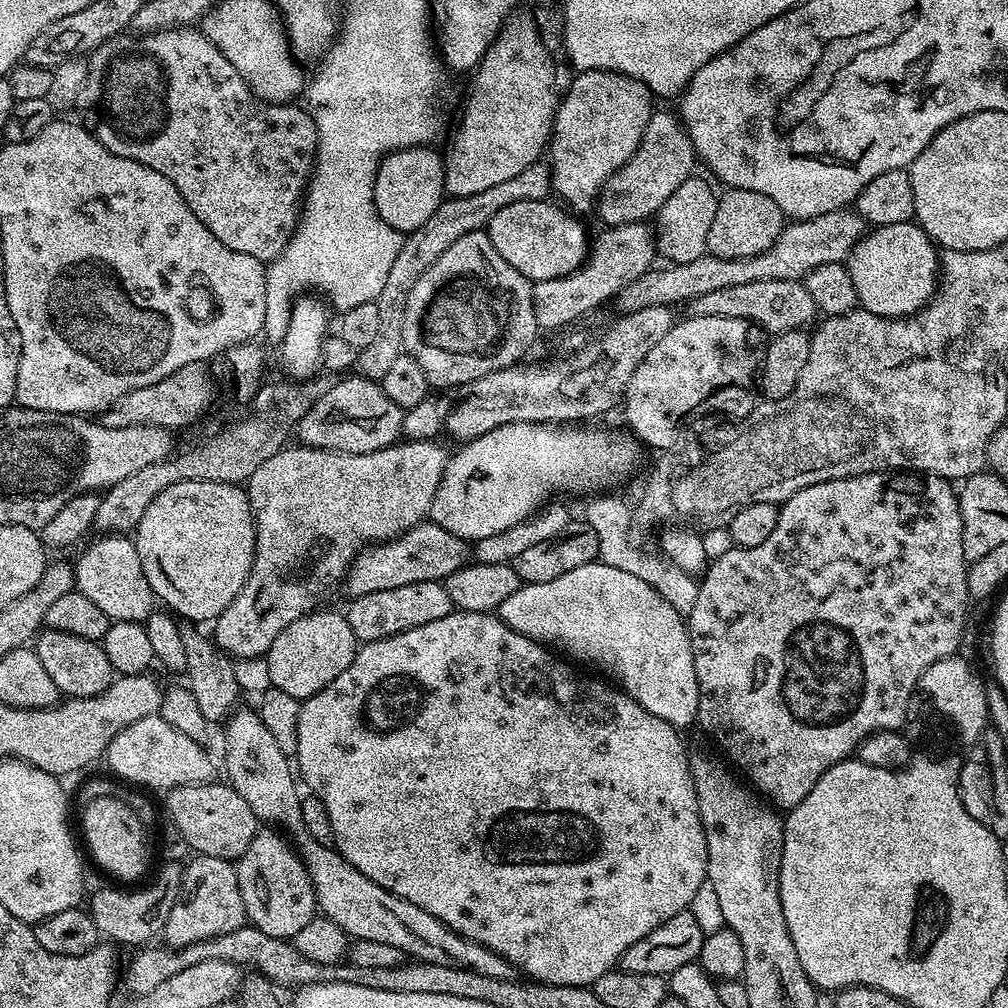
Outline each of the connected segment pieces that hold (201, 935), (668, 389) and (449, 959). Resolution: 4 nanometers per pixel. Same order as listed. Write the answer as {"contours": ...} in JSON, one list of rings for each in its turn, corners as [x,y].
{"contours":[[[[193,855],[183,865],[180,893],[175,906],[170,910],[170,918],[166,918],[164,923],[163,943],[173,949],[184,948],[194,942],[230,934],[245,924],[246,917],[242,896],[238,890],[235,863],[213,856]]],[[[692,316],[681,322],[673,323],[671,330],[638,362],[630,386],[622,405],[622,413],[628,419],[631,435],[641,445],[649,444],[659,450],[672,450],[677,447],[676,431],[684,424],[684,419],[704,416],[707,412],[721,412],[728,418],[749,416],[758,403],[758,352],[752,349],[754,326],[742,318],[706,318]]],[[[237,707],[223,725],[227,783],[231,784],[235,792],[242,794],[242,798],[246,798],[246,806],[254,810],[257,821],[292,831],[291,839],[310,874],[316,906],[322,915],[334,922],[334,926],[342,929],[353,941],[369,940],[395,946],[404,952],[405,957],[421,964],[469,968],[474,970],[474,974],[486,974],[489,978],[513,979],[512,964],[494,954],[494,950],[458,935],[438,922],[432,914],[426,914],[426,910],[414,906],[414,902],[406,902],[406,898],[398,898],[382,886],[370,882],[370,878],[350,866],[350,862],[346,862],[335,847],[319,844],[314,838],[310,838],[300,822],[302,796],[301,793],[296,793],[296,784],[292,781],[294,768],[289,757],[278,750],[270,730],[262,726],[259,711],[252,709],[251,712],[244,707]]]]}

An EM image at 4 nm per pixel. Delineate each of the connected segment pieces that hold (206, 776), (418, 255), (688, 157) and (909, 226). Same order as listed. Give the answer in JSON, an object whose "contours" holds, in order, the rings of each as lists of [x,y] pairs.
{"contours":[[[[159,714],[147,716],[130,726],[123,728],[110,742],[106,753],[106,761],[124,780],[133,780],[133,785],[148,788],[169,787],[168,776],[172,776],[171,783],[203,784],[211,781],[212,760],[207,756],[205,745],[186,738],[186,734],[178,734],[170,722],[166,722]]],[[[537,162],[526,166],[522,174],[510,178],[510,182],[500,182],[498,186],[490,186],[490,190],[482,190],[482,194],[473,196],[455,196],[445,199],[414,231],[404,236],[402,250],[398,250],[398,258],[394,258],[394,266],[390,266],[390,274],[386,274],[386,283],[382,286],[382,294],[374,301],[378,306],[378,314],[382,322],[378,322],[378,338],[370,342],[370,346],[359,349],[355,367],[359,375],[366,380],[383,381],[386,370],[390,370],[390,362],[402,355],[402,326],[406,298],[410,298],[410,290],[414,290],[414,282],[426,271],[462,234],[470,234],[487,229],[490,218],[508,206],[510,202],[523,200],[542,200],[550,192],[550,168],[547,163]]],[[[653,111],[638,150],[600,190],[598,208],[600,204],[603,223],[608,226],[637,224],[647,221],[647,216],[655,217],[674,190],[693,175],[692,163],[697,163],[697,160],[692,139],[688,137],[688,129],[679,115],[675,111]]],[[[912,220],[881,224],[865,231],[852,248],[846,267],[854,282],[857,305],[887,320],[912,316],[925,308],[938,291],[940,257],[937,245]]]]}

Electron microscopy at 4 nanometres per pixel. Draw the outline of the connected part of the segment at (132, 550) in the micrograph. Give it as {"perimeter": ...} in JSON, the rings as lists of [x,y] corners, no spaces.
{"perimeter":[[[106,534],[99,538],[74,561],[75,591],[86,594],[86,598],[90,598],[94,606],[99,606],[109,621],[147,620],[154,611],[154,597],[150,582],[146,582],[135,543],[122,534]]]}

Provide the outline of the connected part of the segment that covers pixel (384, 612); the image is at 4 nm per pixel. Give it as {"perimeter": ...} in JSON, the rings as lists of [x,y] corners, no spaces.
{"perimeter":[[[439,580],[410,582],[410,586],[394,586],[394,590],[374,590],[374,594],[362,594],[351,603],[346,608],[346,615],[350,630],[354,630],[360,644],[390,638],[394,634],[414,630],[414,626],[426,626],[426,622],[438,622],[438,618],[446,618],[454,611],[450,594],[446,594],[444,585]]]}

